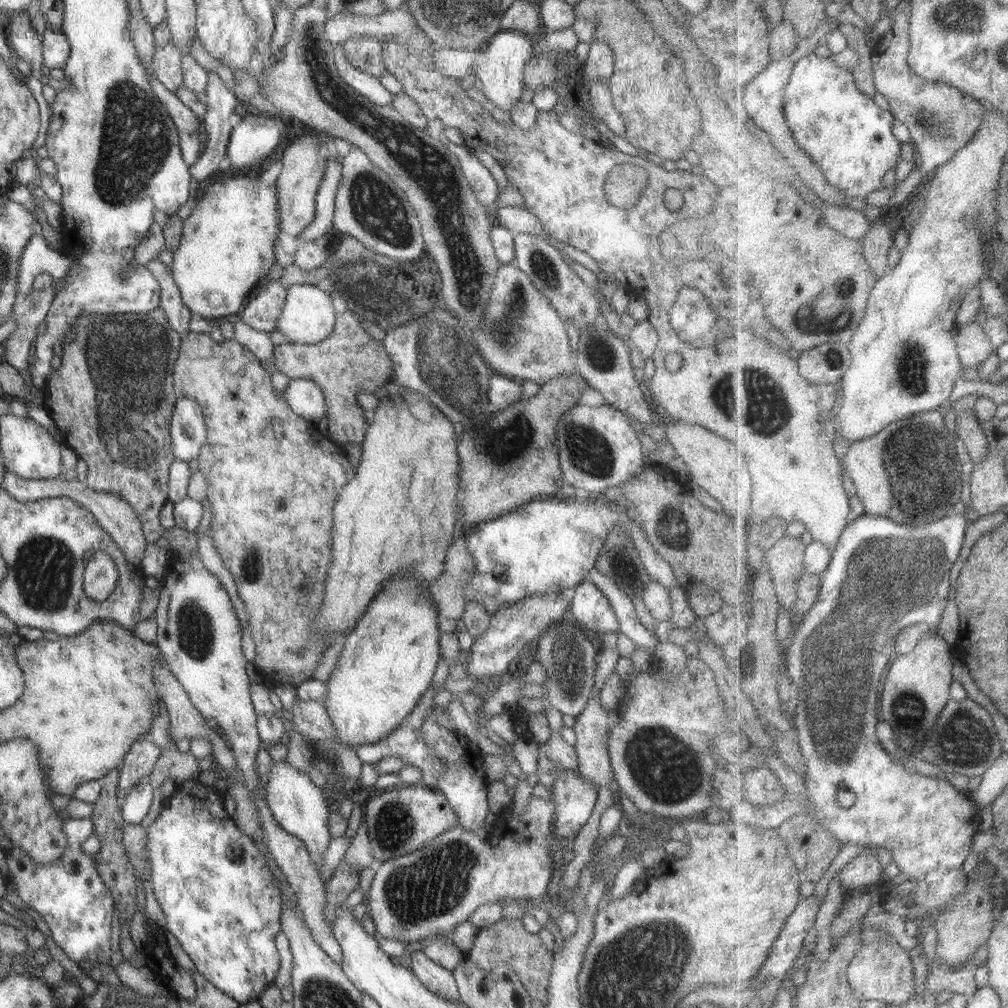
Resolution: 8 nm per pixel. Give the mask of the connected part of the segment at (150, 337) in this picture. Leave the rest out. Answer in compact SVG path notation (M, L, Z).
M157 306L149 313L123 313L122 315L90 314L90 316L78 316L76 324L66 332L66 338L62 340L62 363L58 369L54 369L46 380L44 388L44 404L50 417L55 421L58 431L66 446L68 446L80 459L88 465L87 481L88 487L95 492L106 492L116 494L124 500L136 512L142 526L142 532L147 542L156 542L164 532L160 524L160 511L167 504L169 469L175 461L171 437L168 431L170 417L174 410L175 402L183 396L180 389L172 381L174 365L179 353L179 346L183 341L178 332L170 328L164 310Z

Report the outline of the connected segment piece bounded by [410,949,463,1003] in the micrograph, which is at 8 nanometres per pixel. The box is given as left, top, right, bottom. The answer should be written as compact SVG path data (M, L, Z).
M414 950L410 954L411 972L438 997L454 1003L463 1002L460 999L460 990L453 978L453 972L435 964L423 950Z

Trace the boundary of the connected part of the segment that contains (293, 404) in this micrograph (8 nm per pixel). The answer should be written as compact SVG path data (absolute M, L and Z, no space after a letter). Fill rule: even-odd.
M290 379L283 397L292 412L309 424L315 425L326 415L326 398L323 388L314 380Z

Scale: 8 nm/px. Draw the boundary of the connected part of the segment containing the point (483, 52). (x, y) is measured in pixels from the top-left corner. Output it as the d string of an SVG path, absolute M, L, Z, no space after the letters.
M501 30L485 43L480 50L470 52L474 64L473 74L482 82L482 93L508 115L521 101L522 91L526 88L523 76L526 63L533 57L534 39L518 31Z

